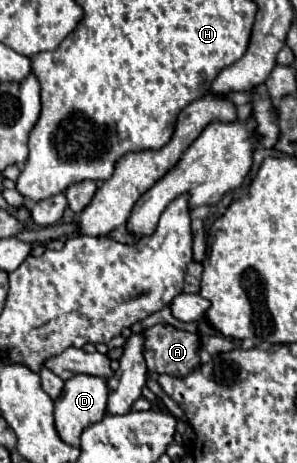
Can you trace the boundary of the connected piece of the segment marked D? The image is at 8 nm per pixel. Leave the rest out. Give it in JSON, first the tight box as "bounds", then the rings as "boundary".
{"bounds":[55,375,107,447],"boundary":[[[75,375],[65,383],[63,397],[57,397],[55,401],[55,429],[59,437],[73,447],[79,447],[79,437],[83,429],[89,425],[101,421],[105,417],[107,407],[107,381],[93,375]]]}

